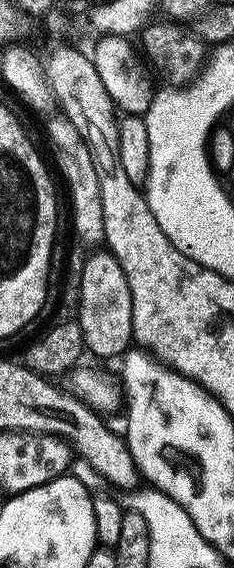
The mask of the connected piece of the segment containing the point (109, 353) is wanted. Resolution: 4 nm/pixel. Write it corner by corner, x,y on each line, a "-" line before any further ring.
93,251
81,265
81,306
75,314
82,327
86,350
97,357
120,358
134,344
133,320
131,319
131,287
127,287
127,275
123,275
123,267
108,251

